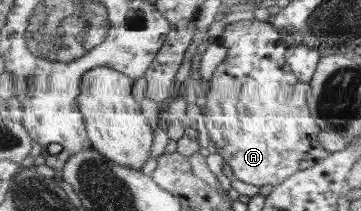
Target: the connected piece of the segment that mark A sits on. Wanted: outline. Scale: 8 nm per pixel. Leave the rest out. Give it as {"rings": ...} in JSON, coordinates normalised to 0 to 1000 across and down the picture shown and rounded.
{"rings":[[[673,95],[629,128],[604,194],[626,213],[626,261],[576,384],[560,564],[598,725],[634,787],[651,844],[740,900],[898,754],[909,720],[892,711],[873,659],[873,588],[850,498],[850,445],[861,422],[853,393],[825,384],[801,322],[789,284],[795,213],[767,142],[742,100]]]}

